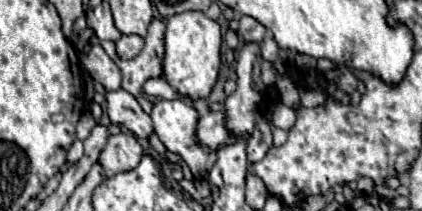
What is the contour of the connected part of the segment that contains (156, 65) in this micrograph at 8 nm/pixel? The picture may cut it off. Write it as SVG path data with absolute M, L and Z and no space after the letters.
M158 18L152 20L148 26L148 36L146 36L146 46L142 52L132 58L132 60L122 60L118 57L115 50L115 43L111 41L100 41L106 53L116 62L122 70L122 88L130 94L134 94L138 103L146 112L150 114L153 103L150 102L142 93L142 84L152 78L152 76L162 76L162 50L164 50L164 30L166 24Z

